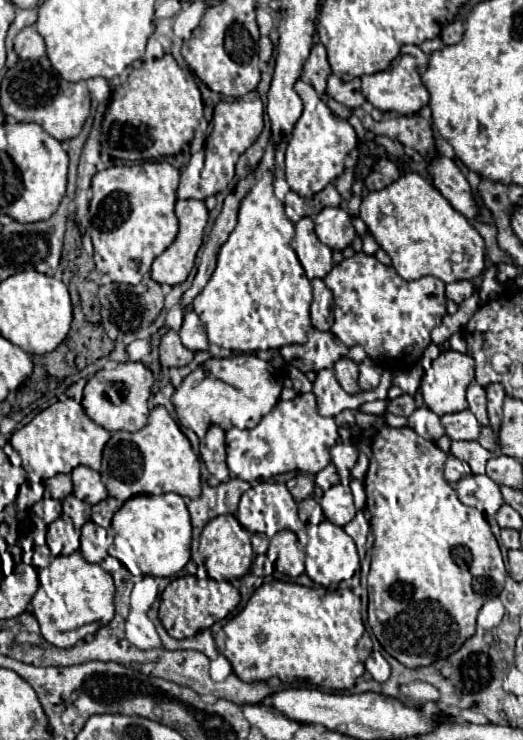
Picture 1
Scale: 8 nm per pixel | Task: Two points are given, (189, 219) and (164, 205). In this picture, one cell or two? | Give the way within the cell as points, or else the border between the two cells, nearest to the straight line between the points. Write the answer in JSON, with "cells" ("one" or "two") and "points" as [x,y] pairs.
{"cells":"two","points":[[151,274],[151,266],[154,259],[168,249],[178,236],[179,221],[175,212],[177,198]]}

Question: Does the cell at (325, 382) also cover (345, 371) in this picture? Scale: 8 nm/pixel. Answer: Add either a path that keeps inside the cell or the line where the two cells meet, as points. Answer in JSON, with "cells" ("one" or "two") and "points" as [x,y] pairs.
{"cells":"two","points":[[333,369],[335,371],[336,379],[340,382],[340,387],[342,387],[342,389],[344,389],[346,393],[358,394],[362,392]]}

